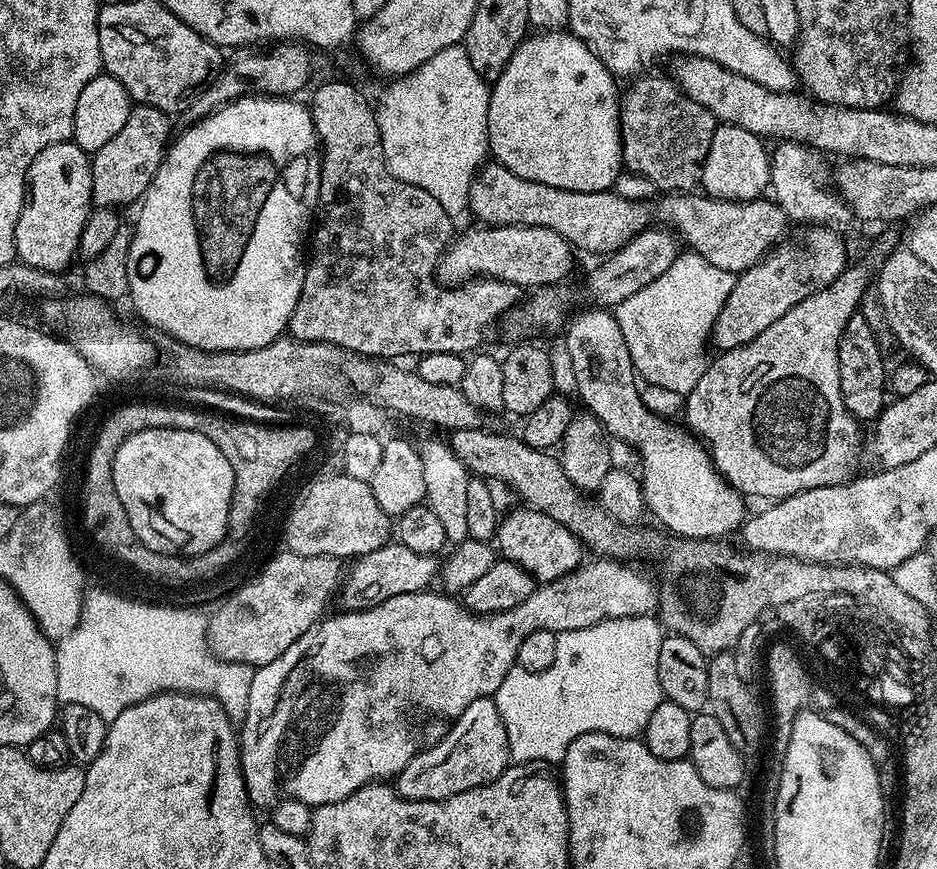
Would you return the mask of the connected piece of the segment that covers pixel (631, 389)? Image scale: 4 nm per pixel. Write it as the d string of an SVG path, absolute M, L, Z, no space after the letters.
M592 306L589 312L580 312L571 320L572 317L566 324L568 333L564 336L564 344L568 347L568 360L572 363L576 392L585 404L583 407L600 421L609 437L617 436L618 439L625 440L630 447L636 448L637 454L640 455L640 489L644 491L647 511L651 515L653 512L657 522L665 524L672 531L671 535L676 538L714 540L724 538L727 532L735 533L746 519L745 497L724 481L724 475L712 465L712 457L708 455L707 447L697 440L687 427L679 423L671 424L670 421L663 420L658 413L648 409L647 402L640 397L638 373L632 365L630 350L626 350L626 338L622 338L622 330L615 315L609 309Z

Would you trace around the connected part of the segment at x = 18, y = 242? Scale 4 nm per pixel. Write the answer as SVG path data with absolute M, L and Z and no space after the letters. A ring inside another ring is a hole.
M74 142L46 146L46 150L42 150L42 154L38 154L38 158L34 158L28 167L26 199L22 214L18 214L18 226L14 226L16 260L42 272L63 273L63 268L70 267L72 259L77 259L82 230L93 210L92 161L89 153L82 151Z

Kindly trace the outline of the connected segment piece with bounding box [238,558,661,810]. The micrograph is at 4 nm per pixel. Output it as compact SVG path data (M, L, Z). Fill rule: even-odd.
M596 558L593 560L596 560L593 564L586 562L575 568L574 571L568 572L562 578L541 583L532 591L530 598L526 598L526 602L522 602L505 612L472 612L464 607L459 599L453 598L443 591L440 591L440 593L425 590L414 594L398 594L398 598L386 598L386 602L375 604L373 608L364 608L361 612L341 611L340 616L329 615L327 618L321 619L319 624L316 624L310 630L306 630L306 634L299 636L294 642L294 646L290 646L290 650L286 650L286 658L306 658L306 660L296 664L294 672L290 676L286 676L286 680L288 680L286 686L290 688L290 694L286 694L282 704L274 710L276 718L272 718L268 722L266 732L262 734L262 726L260 726L260 730L256 730L256 720L254 718L250 718L250 722L242 722L242 727L239 729L240 769L244 771L244 784L248 788L249 800L257 809L265 808L265 810L275 808L283 799L297 800L309 806L329 804L346 798L360 789L363 784L395 778L416 757L418 751L416 732L412 729L411 718L408 717L412 712L412 708L425 708L428 712L441 712L442 715L448 716L447 718L455 718L462 714L462 710L466 710L466 706L470 706L470 702L478 702L478 698L495 697L498 686L502 686L502 678L506 678L506 674L516 663L518 646L522 646L522 641L525 640L526 634L530 634L534 630L550 630L557 634L569 632L570 630L582 630L603 620L617 620L626 616L648 618L657 611L661 598L657 581L655 584L646 573L632 568L636 566L628 562L621 562L611 558ZM306 686L310 686L310 690L314 690L314 692L308 694L308 696L300 694L300 698L298 698L298 694L292 692L292 688L306 688Z

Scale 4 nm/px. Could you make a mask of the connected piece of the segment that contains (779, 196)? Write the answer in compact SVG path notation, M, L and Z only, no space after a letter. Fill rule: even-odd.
M785 140L771 149L772 182L774 199L789 221L801 220L804 226L841 226L854 220L854 213L843 196L831 183L830 172L824 165L825 157L803 142ZM828 180L828 184L827 184Z

